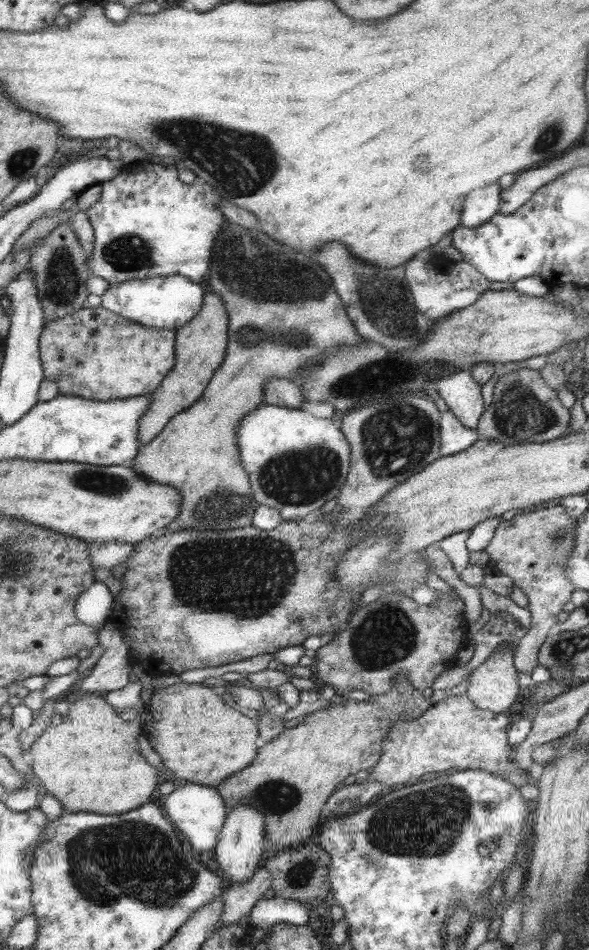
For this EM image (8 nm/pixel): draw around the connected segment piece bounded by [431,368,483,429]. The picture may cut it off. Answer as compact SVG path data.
M469 368L457 370L451 376L435 378L431 386L461 426L471 429L478 423L483 412L481 387L473 382Z

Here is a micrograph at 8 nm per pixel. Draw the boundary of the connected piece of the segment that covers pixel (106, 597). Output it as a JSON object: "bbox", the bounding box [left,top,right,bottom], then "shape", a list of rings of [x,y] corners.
{"bbox":[77,580,115,628],"shape":[[[95,580],[93,586],[85,590],[77,601],[77,616],[87,626],[102,628],[107,618],[113,614],[115,601],[109,586],[103,580]]]}

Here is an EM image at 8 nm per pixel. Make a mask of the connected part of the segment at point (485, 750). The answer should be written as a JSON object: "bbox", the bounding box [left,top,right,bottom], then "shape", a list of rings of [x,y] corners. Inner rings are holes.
{"bbox":[368,696,537,787],"shape":[[[451,696],[441,702],[432,704],[428,711],[423,712],[421,716],[409,721],[398,721],[389,729],[388,735],[381,746],[381,757],[378,763],[373,766],[373,771],[368,774],[368,780],[379,781],[381,786],[403,786],[415,783],[415,780],[423,774],[429,772],[440,772],[444,774],[449,768],[457,771],[469,769],[481,769],[485,772],[499,774],[507,777],[509,781],[518,787],[527,782],[537,784],[537,778],[529,775],[527,770],[519,768],[513,763],[509,756],[513,748],[507,743],[506,729],[509,727],[507,718],[501,714],[494,714],[489,710],[476,708],[467,696]]]}

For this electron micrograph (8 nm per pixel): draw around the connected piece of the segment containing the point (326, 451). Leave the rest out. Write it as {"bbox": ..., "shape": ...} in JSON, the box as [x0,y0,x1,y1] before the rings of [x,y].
{"bbox":[237,405,351,521],"shape":[[[277,405],[255,407],[237,427],[237,445],[245,472],[251,476],[256,501],[275,509],[283,521],[310,518],[313,510],[340,494],[339,488],[351,470],[351,446],[329,418],[312,416],[304,408]]]}

